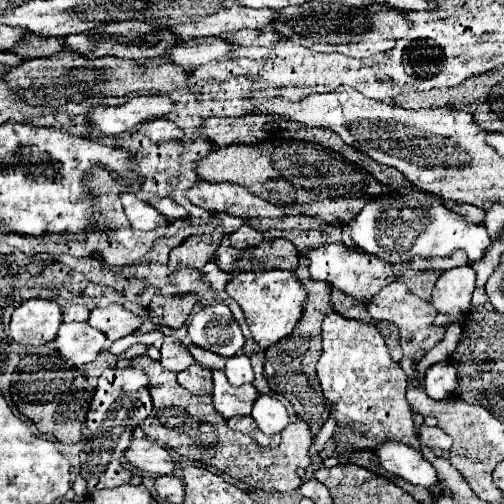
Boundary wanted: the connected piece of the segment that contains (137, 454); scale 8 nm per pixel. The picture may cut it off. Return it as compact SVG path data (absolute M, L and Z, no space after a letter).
M134 437L130 445L124 449L124 457L134 467L154 473L154 475L172 475L174 473L174 459L168 449L156 445L150 439Z

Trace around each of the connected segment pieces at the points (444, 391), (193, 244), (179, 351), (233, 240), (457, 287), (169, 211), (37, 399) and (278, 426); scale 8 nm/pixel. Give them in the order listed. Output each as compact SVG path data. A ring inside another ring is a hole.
M436 363L426 369L426 379L424 387L430 399L442 401L452 395L456 389L456 369L450 363Z
M198 235L188 237L182 245L170 251L168 267L172 273L178 271L178 267L192 267L202 269L208 261L214 259L216 249L222 243L222 235Z
M170 335L166 337L160 353L162 353L162 359L160 359L162 367L168 371L174 371L174 373L180 373L180 371L188 369L192 363L196 363L194 357L188 353L186 345L182 345L180 341L176 341Z
M244 225L242 229L238 229L236 233L230 235L230 245L236 247L236 249L246 249L246 247L254 247L254 245L260 245L264 241L262 233L250 229L248 225Z
M470 263L444 271L438 277L430 303L434 303L438 313L448 315L448 321L444 323L444 327L448 327L454 319L468 313L474 281L476 281L476 271L472 269Z
M152 197L150 205L154 209L158 209L162 215L166 215L168 219L188 219L188 211L184 207L180 207L178 203L174 203L172 199L160 199L160 197Z
M44 369L44 371L18 371L12 375L10 395L22 415L26 415L42 435L52 435L62 443L78 443L86 411L92 401L92 389L80 369Z
M260 395L256 399L254 409L252 409L252 417L258 423L260 431L266 435L272 435L272 437L280 435L286 429L286 425L290 423L286 407L270 395Z

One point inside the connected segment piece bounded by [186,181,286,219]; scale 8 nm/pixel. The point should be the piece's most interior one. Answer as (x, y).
(217, 197)

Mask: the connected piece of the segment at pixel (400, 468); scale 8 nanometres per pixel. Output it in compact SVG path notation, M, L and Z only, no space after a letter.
M386 439L374 451L380 465L388 473L398 475L412 485L422 485L426 489L436 485L436 471L426 459L422 459L422 455L414 447L408 447L406 443L400 443L396 439Z

